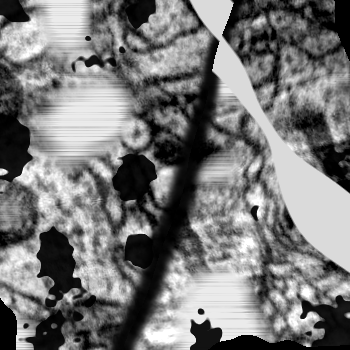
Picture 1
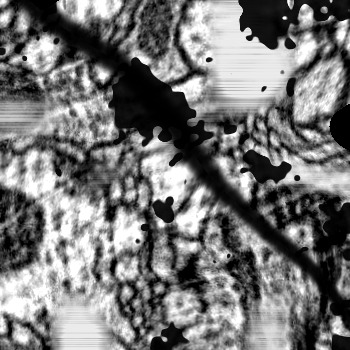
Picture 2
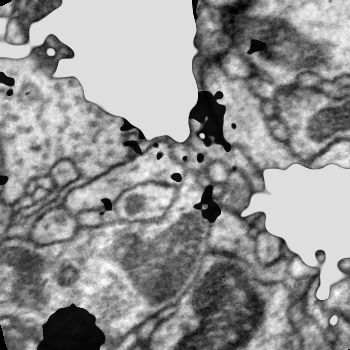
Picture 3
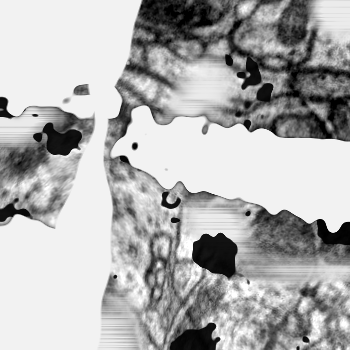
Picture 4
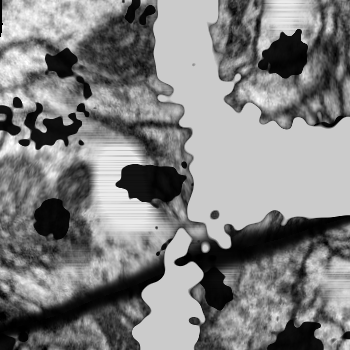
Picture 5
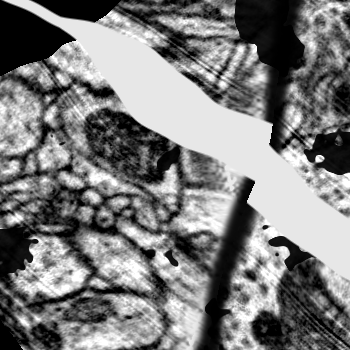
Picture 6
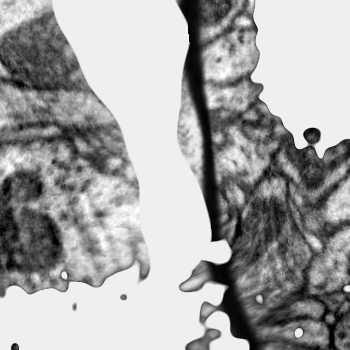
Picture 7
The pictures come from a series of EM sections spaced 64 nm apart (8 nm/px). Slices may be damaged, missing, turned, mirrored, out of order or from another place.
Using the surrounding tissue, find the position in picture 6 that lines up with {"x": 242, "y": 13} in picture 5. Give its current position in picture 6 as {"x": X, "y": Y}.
{"x": 55, "y": 324}

